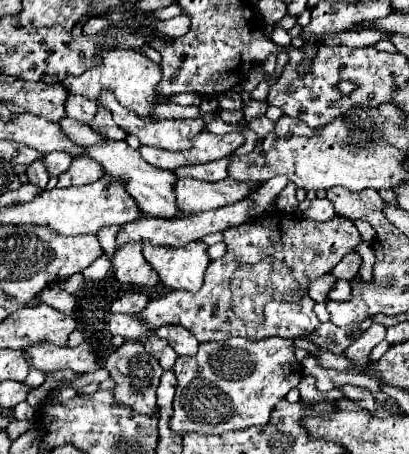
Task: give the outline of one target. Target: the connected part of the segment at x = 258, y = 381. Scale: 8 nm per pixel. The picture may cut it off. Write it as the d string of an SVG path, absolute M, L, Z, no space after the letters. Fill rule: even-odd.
M230 338L224 342L202 342L198 354L178 356L174 372L178 388L170 428L174 428L178 436L186 432L222 434L254 424L266 424L276 402L296 388L302 376L292 340L286 338Z

